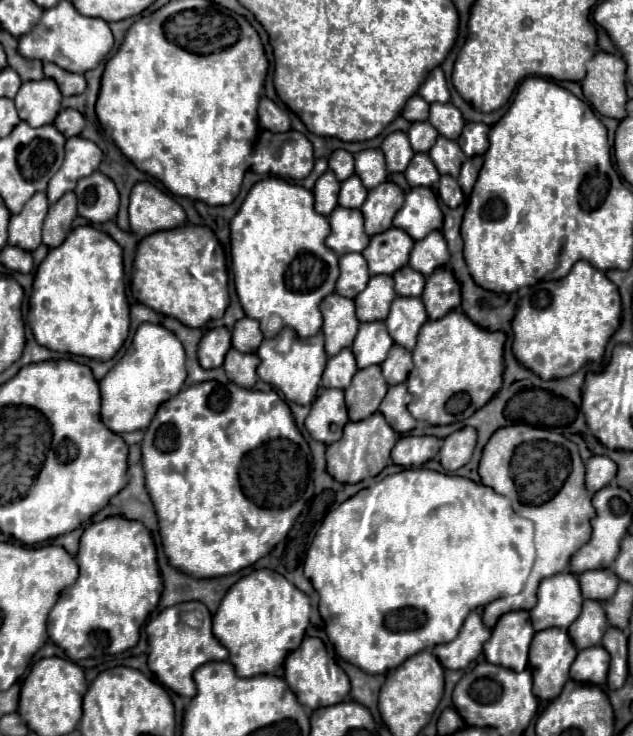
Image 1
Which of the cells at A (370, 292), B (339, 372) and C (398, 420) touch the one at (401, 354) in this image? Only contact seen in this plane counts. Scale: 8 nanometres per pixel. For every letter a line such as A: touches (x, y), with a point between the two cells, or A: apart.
A: apart
B: apart
C: touches (396, 384)

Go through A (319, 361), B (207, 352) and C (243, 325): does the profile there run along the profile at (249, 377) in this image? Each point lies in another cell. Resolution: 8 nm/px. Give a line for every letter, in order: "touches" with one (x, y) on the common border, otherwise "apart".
A: touches (257, 365)
B: touches (225, 355)
C: touches (243, 351)

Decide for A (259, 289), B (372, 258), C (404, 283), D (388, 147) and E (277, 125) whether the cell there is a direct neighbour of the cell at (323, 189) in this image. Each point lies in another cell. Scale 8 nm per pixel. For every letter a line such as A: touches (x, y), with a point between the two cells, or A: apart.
A: touches (314, 206)
B: apart
C: apart
D: apart
E: apart

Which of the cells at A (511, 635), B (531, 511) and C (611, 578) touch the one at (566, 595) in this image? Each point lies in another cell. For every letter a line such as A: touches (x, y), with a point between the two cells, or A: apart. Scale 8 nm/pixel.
A: touches (531, 621)
B: touches (541, 581)
C: touches (579, 587)

